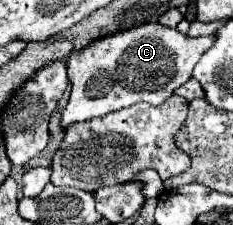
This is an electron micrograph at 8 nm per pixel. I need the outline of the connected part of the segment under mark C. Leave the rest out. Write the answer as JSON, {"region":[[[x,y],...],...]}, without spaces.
{"region":[[[149,23],[101,37],[85,49],[73,51],[73,55],[67,57],[71,95],[61,113],[61,127],[67,129],[77,121],[101,117],[139,101],[161,105],[177,87],[191,79],[195,63],[215,39],[215,35],[191,37],[161,23]]]}

